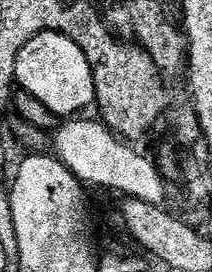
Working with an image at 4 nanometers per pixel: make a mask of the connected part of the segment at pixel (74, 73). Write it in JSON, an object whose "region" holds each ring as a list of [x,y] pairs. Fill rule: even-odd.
{"region":[[[40,32],[22,46],[16,59],[16,84],[61,118],[75,117],[83,113],[80,112],[83,108],[91,109],[96,98],[92,67],[86,54],[70,38],[57,32]]]}

